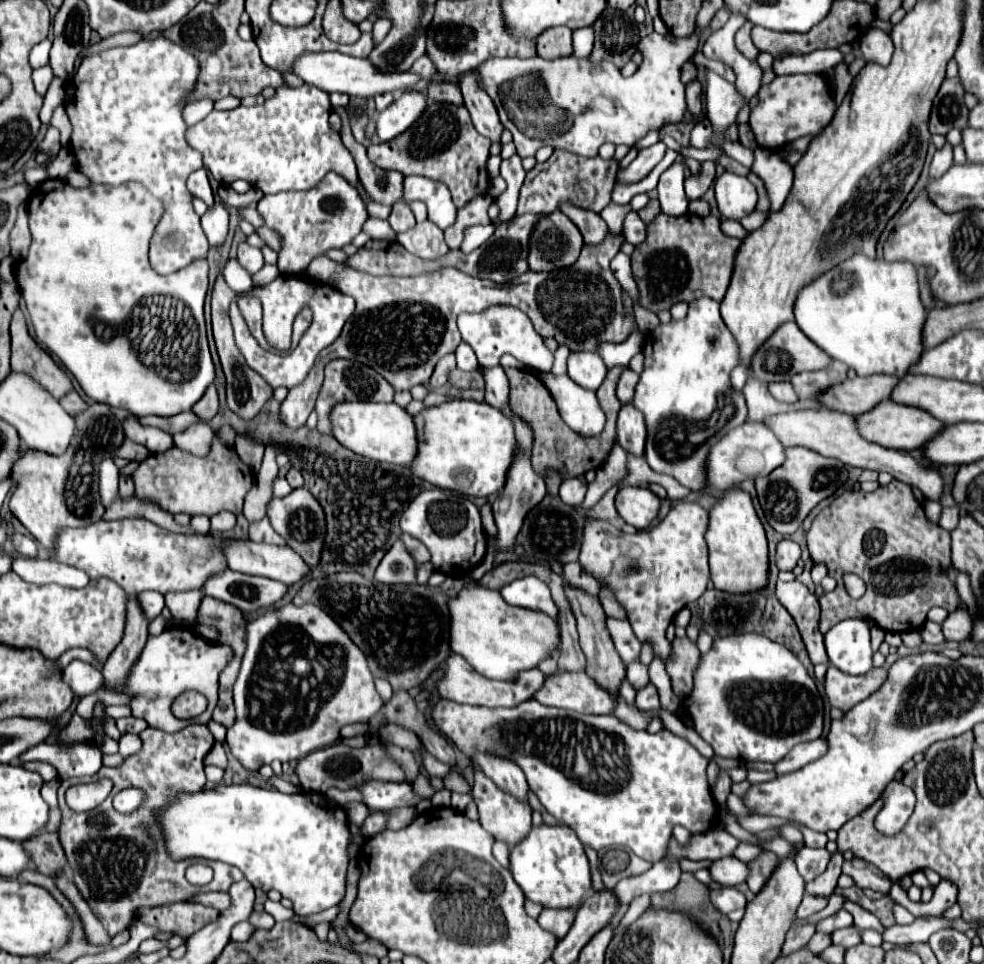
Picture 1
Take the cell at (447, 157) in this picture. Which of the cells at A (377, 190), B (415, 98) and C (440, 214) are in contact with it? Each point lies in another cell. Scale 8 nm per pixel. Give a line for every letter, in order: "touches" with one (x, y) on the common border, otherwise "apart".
A: touches (381, 167)
B: touches (409, 127)
C: touches (438, 181)

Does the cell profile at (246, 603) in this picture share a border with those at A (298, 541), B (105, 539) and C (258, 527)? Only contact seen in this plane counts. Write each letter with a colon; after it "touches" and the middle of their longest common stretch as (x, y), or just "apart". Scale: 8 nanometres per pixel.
A: apart
B: touches (212, 576)
C: apart

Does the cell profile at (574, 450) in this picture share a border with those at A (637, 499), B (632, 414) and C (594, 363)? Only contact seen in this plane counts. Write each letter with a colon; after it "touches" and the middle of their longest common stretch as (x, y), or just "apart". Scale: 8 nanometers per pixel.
A: apart
B: touches (615, 422)
C: touches (602, 381)

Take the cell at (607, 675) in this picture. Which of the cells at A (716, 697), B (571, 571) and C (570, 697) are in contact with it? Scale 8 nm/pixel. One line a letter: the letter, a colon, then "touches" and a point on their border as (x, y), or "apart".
A: apart
B: touches (579, 587)
C: touches (599, 685)

